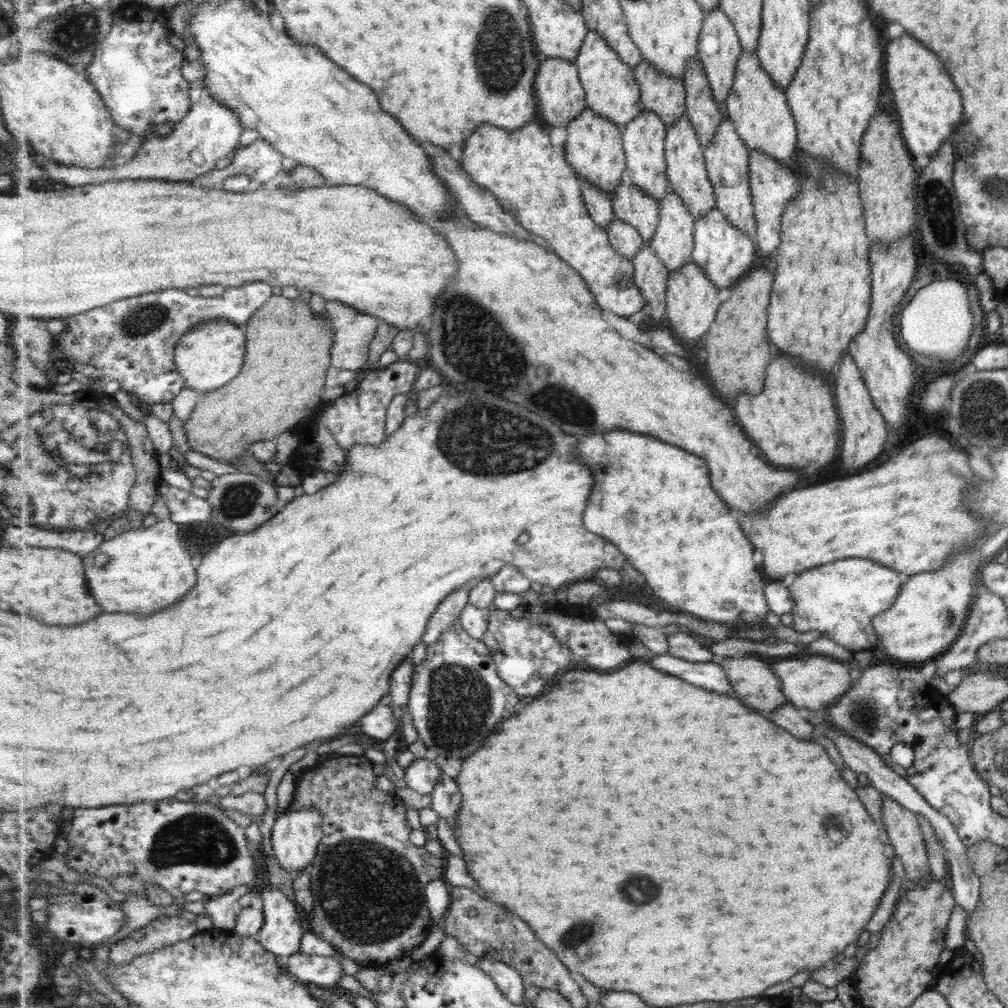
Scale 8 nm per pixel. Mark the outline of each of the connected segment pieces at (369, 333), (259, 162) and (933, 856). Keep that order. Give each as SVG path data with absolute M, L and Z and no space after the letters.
M339 300L326 302L326 314L335 332L332 366L360 372L368 366L372 340L380 326L377 317L359 312Z
M260 136L252 142L250 145L245 147L240 147L232 156L232 164L225 169L215 168L213 171L207 172L203 176L195 179L191 182L192 186L197 186L197 188L215 188L217 184L222 187L225 184L225 180L233 178L235 175L246 175L251 178L256 185L269 182L274 176L277 176L279 172L284 171L287 165L286 157L275 145L271 144L268 140L261 138Z
M915 814L919 830L922 834L924 847L926 850L926 859L928 862L928 872L930 877L937 881L941 881L948 866L946 865L947 852L941 846L940 840L937 840L932 826L928 820L922 817L922 814Z

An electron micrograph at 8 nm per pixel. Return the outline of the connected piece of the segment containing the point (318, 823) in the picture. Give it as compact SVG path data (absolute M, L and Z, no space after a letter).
M317 809L283 812L275 818L272 827L272 845L281 868L293 875L293 872L305 871L313 866L321 841L324 839L322 822L325 817Z

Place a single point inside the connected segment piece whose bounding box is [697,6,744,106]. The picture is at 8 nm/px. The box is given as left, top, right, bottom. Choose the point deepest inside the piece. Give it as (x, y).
(720, 47)

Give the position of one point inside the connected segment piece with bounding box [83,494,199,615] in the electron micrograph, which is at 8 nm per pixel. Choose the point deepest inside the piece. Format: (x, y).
(148, 569)

